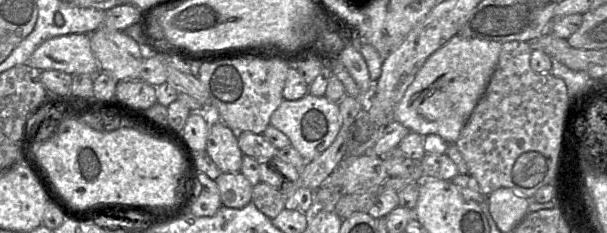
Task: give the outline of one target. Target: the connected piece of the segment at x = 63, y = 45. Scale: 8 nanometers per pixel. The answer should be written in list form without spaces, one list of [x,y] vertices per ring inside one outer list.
[[[68,34],[44,41],[28,63],[40,71],[59,70],[70,75],[95,75],[99,62],[90,46],[90,34]]]

